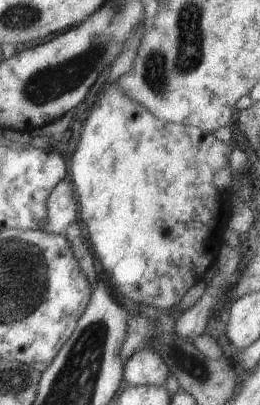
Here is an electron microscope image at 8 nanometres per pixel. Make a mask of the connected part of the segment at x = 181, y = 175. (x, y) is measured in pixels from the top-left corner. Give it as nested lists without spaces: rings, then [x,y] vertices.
[[[115,82],[105,84],[103,90],[97,95],[94,105],[89,109],[88,117],[83,122],[80,141],[76,145],[76,151],[70,157],[70,183],[75,191],[78,221],[89,243],[90,251],[94,255],[96,267],[114,292],[120,292],[131,302],[150,305],[161,312],[172,313],[172,309],[178,306],[184,294],[197,282],[203,280],[205,273],[214,266],[220,247],[225,245],[223,233],[227,229],[227,219],[232,209],[230,185],[232,172],[228,160],[231,151],[228,143],[218,141],[210,133],[193,126],[169,123],[153,117],[142,105],[136,104],[136,101],[120,93]]]

